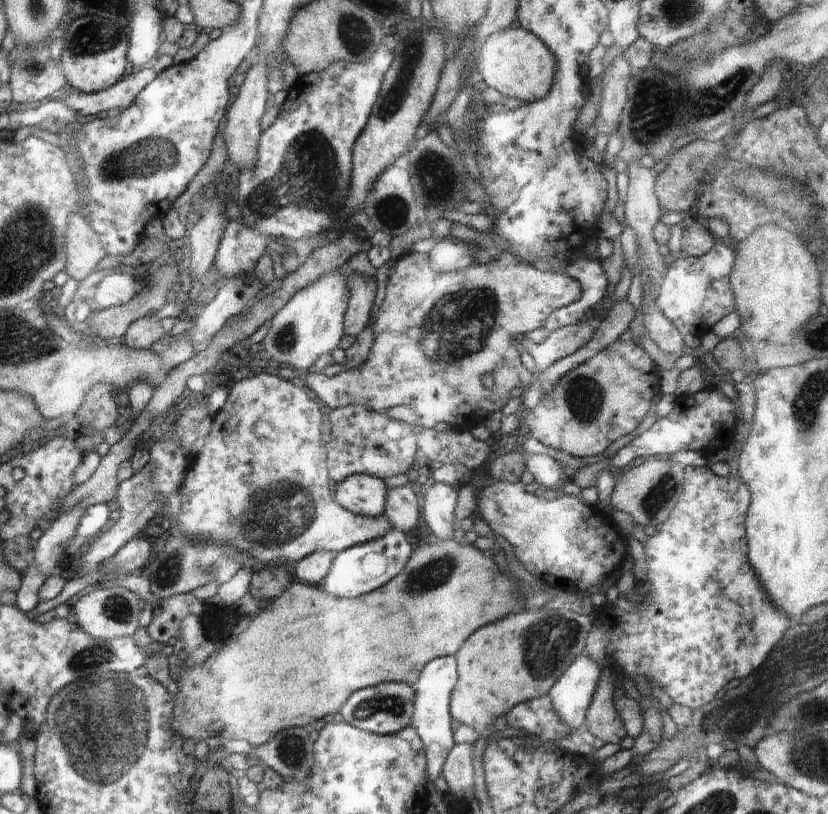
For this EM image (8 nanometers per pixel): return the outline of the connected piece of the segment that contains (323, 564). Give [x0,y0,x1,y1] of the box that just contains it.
[294,551,337,585]

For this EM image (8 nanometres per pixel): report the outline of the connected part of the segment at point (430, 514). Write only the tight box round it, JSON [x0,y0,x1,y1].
[421,482,458,542]

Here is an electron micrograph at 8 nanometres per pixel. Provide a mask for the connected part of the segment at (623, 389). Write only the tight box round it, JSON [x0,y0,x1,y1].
[522,341,660,456]

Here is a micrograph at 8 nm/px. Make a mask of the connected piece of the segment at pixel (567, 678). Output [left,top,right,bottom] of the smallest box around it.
[548,650,601,732]

